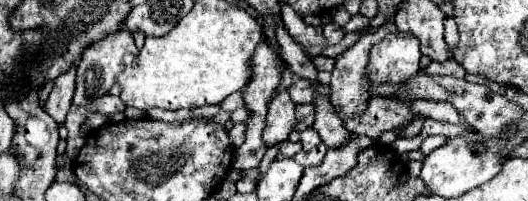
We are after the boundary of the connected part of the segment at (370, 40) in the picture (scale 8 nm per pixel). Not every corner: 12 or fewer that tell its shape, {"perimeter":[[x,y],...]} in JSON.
{"perimeter":[[394,16],[336,58],[330,102],[342,120],[362,114],[370,48],[396,32]]}

